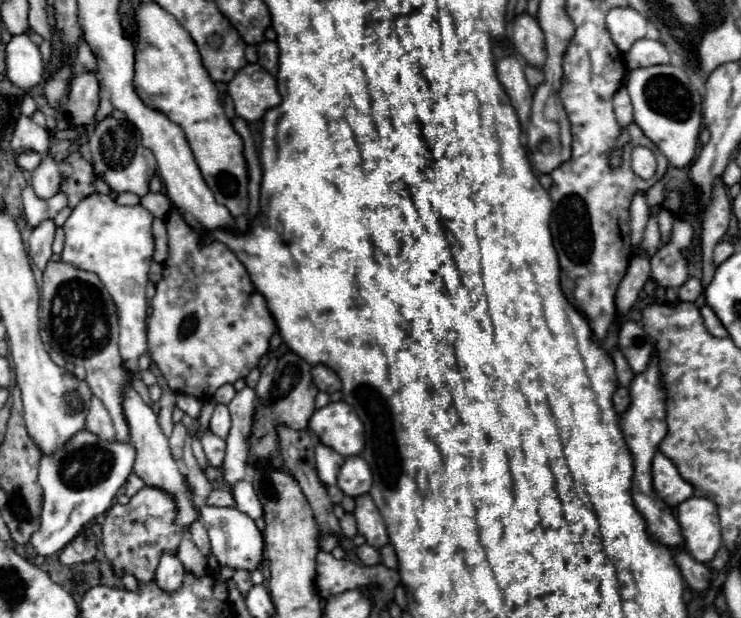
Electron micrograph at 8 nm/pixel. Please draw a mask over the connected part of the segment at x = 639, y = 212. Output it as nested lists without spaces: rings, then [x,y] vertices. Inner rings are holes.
[[[636,192],[630,204],[630,230],[632,230],[632,248],[638,246],[638,242],[642,240],[642,232],[646,228],[646,222],[650,218],[650,210],[646,204],[646,194],[644,192]]]

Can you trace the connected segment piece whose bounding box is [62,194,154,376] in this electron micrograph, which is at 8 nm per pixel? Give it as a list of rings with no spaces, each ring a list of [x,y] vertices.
[[[92,194],[82,200],[64,224],[64,250],[62,260],[82,270],[96,272],[118,308],[120,324],[120,354],[126,370],[134,376],[140,374],[138,356],[146,352],[146,284],[148,270],[154,254],[152,216],[146,208],[120,206],[112,196]]]

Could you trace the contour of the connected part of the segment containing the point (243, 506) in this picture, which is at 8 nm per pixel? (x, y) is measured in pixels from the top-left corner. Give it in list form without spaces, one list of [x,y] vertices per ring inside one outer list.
[[[240,480],[238,484],[234,484],[234,502],[236,502],[236,508],[242,510],[244,514],[248,514],[250,518],[258,520],[262,518],[264,510],[262,510],[262,502],[258,500],[258,494],[254,490],[254,486],[246,480]]]

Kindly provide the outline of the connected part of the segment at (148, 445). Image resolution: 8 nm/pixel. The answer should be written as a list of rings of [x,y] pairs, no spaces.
[[[128,388],[124,394],[124,416],[126,416],[128,426],[130,426],[130,442],[134,444],[136,452],[138,452],[136,464],[134,464],[134,474],[138,474],[146,486],[162,488],[164,492],[170,492],[174,496],[174,502],[176,502],[174,524],[178,524],[182,530],[186,530],[194,520],[198,520],[198,508],[192,500],[190,488],[184,484],[184,476],[178,472],[176,460],[170,454],[168,438],[162,434],[162,430],[156,422],[156,412],[148,404],[144,404],[144,400],[138,396],[138,392]]]

